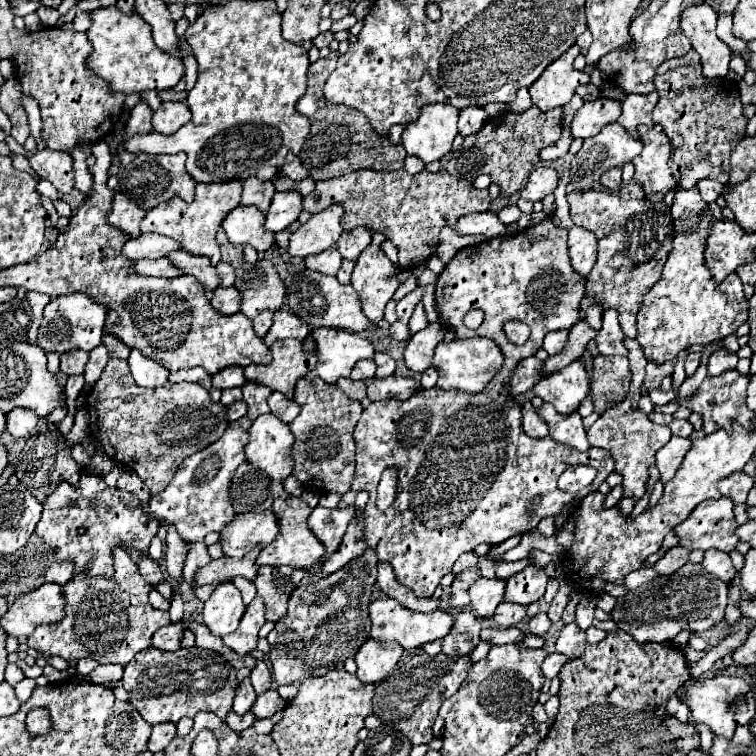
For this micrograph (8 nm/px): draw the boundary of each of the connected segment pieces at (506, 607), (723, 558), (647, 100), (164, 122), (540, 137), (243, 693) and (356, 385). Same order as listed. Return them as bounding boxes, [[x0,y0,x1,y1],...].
[[494,601,526,627],[702,549,736,581],[618,91,658,137],[152,103,190,135],[440,105,562,195],[234,677,256,713],[336,379,366,399]]

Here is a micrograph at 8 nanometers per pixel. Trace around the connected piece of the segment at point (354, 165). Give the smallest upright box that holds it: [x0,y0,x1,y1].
[296,51,404,181]

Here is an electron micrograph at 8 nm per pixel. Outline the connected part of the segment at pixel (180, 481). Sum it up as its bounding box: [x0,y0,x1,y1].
[148,427,248,543]

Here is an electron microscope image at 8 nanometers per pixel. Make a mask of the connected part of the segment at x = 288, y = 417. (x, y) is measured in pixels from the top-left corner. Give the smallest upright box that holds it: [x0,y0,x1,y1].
[268,393,300,423]

